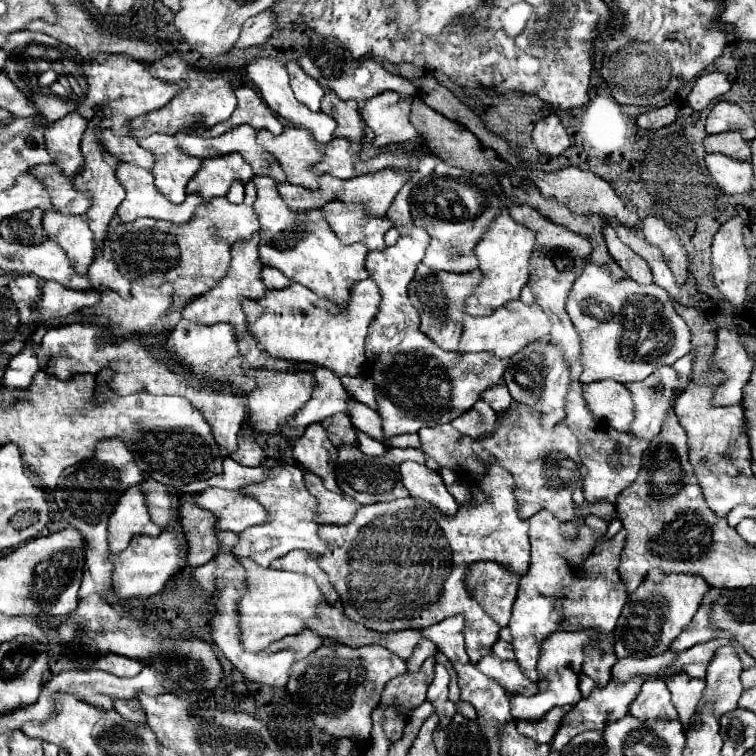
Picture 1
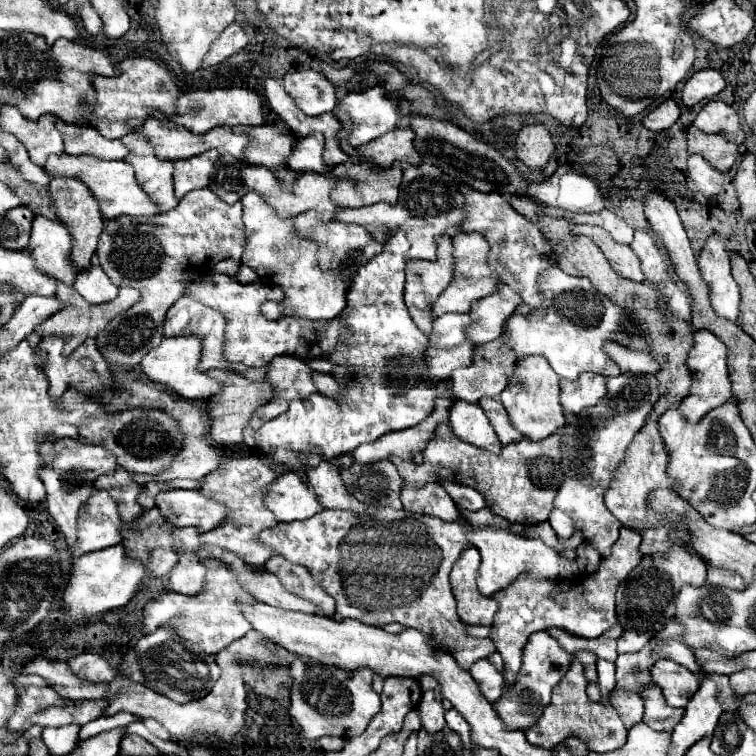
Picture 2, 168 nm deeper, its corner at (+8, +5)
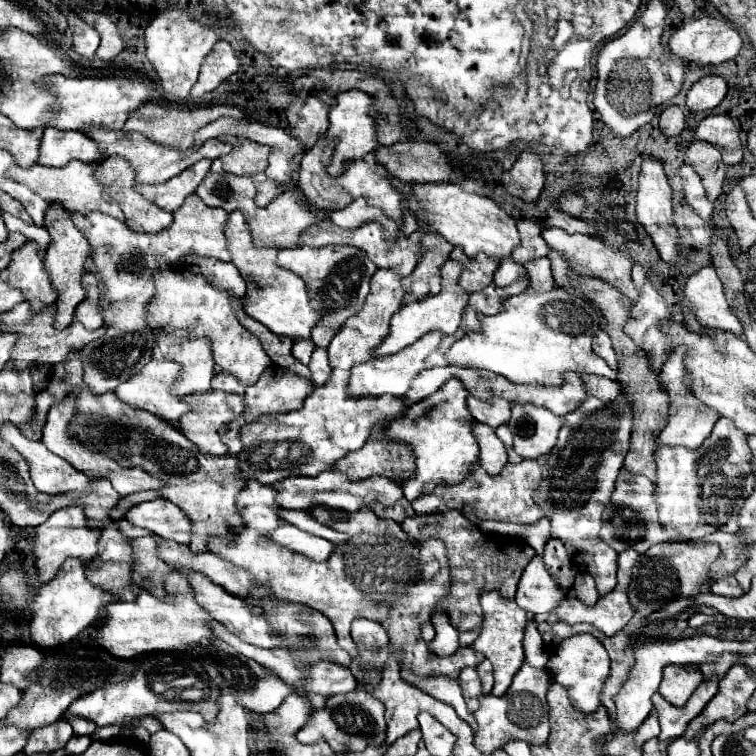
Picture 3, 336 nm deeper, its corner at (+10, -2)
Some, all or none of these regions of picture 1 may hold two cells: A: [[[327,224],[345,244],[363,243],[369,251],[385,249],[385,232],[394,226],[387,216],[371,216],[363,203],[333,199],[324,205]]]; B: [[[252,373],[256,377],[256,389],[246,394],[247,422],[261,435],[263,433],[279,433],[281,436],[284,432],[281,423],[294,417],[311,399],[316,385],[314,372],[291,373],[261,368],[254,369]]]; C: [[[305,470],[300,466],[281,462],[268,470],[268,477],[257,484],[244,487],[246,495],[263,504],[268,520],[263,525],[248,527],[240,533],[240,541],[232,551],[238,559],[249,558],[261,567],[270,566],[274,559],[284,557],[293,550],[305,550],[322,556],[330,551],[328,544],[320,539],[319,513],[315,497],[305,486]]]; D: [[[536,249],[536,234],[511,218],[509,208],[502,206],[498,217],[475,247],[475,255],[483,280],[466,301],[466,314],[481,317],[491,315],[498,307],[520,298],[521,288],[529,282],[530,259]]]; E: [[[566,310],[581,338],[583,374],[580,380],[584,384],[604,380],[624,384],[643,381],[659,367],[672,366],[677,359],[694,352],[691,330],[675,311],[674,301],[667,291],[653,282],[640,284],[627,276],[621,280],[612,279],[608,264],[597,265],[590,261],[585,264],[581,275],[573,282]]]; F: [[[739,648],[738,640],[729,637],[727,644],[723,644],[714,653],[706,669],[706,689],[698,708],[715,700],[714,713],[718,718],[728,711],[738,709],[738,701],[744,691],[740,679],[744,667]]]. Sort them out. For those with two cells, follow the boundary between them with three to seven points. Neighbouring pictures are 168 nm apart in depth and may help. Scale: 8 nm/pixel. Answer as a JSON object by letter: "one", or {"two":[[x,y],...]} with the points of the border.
{"A":"one","B":"one","C":"one","D":"one","E":"one","F":"one"}

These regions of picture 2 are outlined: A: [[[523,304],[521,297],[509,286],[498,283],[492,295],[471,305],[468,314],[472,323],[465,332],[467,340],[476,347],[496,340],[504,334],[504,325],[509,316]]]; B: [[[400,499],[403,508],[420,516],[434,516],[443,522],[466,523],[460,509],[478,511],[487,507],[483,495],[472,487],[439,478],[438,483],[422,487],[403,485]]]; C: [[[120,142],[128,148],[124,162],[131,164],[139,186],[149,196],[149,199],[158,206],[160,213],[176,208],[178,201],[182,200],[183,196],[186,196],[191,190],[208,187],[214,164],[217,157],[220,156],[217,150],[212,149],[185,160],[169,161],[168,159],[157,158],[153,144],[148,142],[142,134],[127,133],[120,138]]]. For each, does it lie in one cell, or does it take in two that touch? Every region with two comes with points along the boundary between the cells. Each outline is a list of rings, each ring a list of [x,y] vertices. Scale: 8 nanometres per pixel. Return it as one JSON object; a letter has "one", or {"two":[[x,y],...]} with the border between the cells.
{"A":"one","B":{"two":[[438,483],[449,495],[460,508]]},"C":{"two":[[174,161],[172,163],[173,195],[178,200]]}}

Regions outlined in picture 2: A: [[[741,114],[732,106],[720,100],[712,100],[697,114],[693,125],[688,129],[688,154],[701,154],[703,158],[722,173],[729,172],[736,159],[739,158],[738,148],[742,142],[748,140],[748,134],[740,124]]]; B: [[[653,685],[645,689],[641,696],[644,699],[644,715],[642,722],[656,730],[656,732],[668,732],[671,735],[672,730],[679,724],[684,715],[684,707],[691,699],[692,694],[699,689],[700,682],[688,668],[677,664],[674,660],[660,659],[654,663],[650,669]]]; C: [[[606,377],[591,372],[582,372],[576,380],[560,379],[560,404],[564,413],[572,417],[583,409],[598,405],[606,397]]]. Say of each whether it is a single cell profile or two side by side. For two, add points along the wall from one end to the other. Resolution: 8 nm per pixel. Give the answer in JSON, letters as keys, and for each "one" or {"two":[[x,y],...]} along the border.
{"A":{"two":[[693,125],[705,133],[719,133],[738,145]]},"B":{"two":[[653,684],[658,687],[669,704],[683,708]]},"C":"one"}

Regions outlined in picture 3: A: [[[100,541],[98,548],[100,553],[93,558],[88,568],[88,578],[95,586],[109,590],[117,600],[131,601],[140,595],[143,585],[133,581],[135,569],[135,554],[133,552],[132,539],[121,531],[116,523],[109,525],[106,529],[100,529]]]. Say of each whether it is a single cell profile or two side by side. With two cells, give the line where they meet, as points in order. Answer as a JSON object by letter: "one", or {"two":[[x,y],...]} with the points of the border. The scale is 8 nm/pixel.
{"A":"one"}

